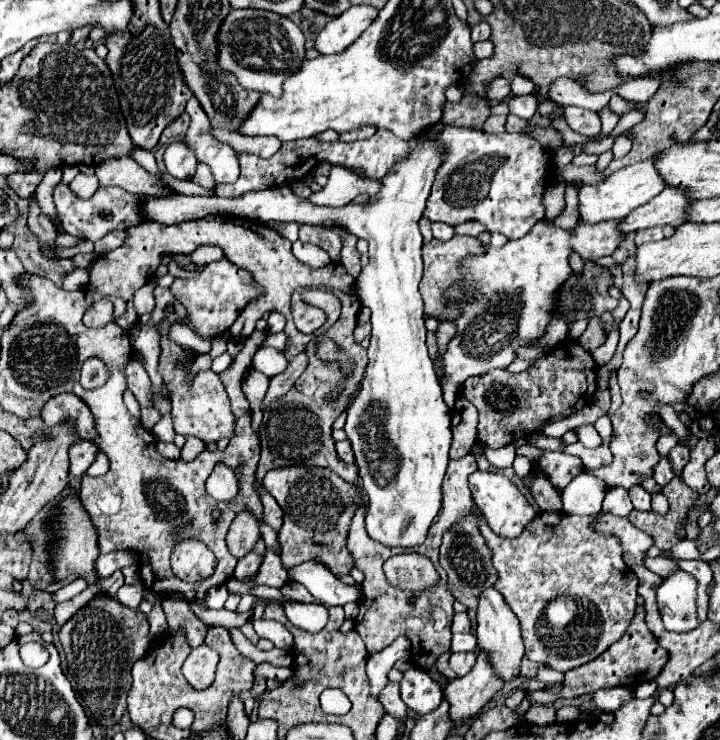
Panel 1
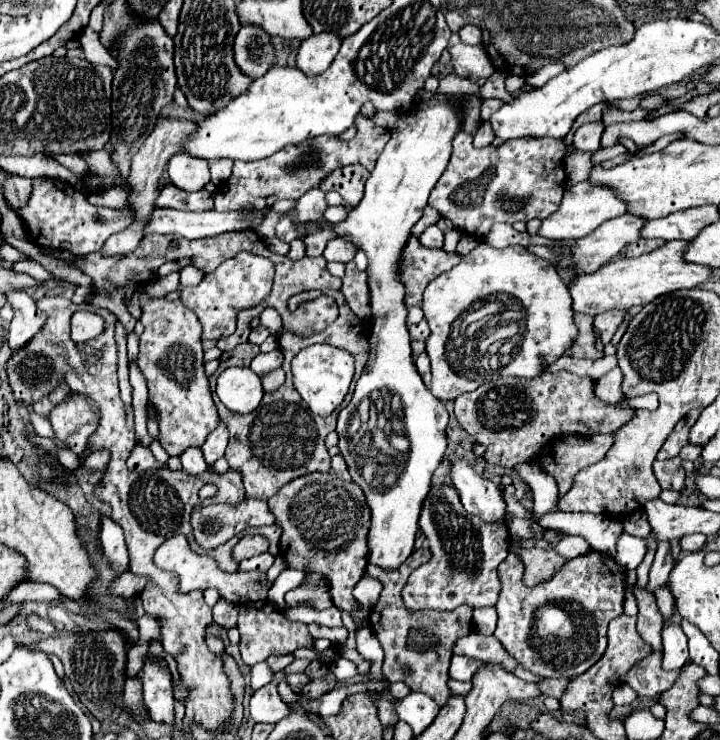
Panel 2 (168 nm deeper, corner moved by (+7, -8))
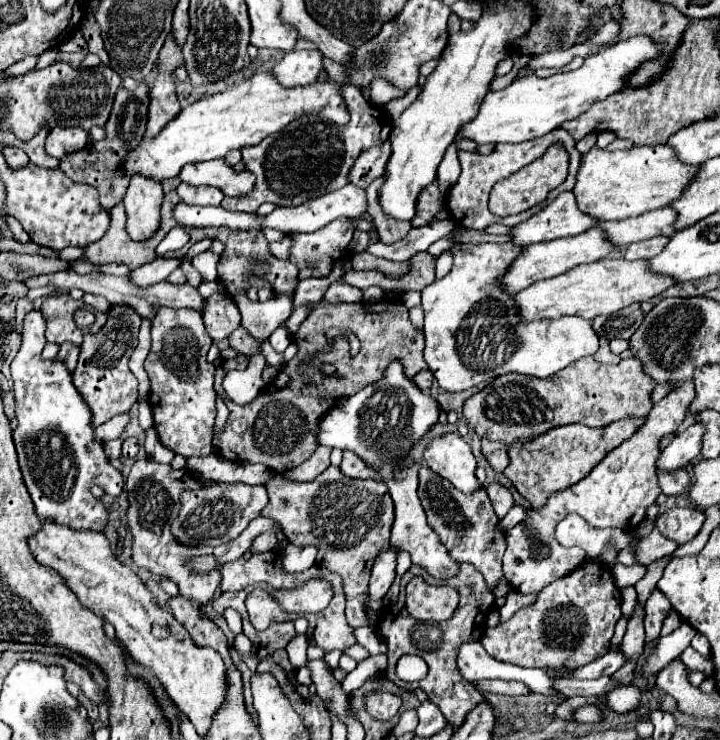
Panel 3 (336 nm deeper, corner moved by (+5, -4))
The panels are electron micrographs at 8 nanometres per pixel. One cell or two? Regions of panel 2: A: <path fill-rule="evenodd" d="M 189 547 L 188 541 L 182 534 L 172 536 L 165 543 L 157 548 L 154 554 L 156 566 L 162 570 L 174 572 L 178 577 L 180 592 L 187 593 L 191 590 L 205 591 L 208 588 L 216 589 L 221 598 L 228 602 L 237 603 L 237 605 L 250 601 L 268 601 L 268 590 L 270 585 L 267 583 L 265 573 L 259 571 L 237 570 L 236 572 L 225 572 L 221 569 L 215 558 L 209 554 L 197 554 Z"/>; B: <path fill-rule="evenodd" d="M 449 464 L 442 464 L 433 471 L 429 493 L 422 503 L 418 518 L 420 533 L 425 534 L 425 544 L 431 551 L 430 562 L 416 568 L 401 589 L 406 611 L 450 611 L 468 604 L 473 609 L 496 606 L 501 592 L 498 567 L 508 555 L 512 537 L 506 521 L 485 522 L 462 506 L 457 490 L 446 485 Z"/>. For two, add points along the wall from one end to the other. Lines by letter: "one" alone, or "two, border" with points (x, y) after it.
A: one
B: one

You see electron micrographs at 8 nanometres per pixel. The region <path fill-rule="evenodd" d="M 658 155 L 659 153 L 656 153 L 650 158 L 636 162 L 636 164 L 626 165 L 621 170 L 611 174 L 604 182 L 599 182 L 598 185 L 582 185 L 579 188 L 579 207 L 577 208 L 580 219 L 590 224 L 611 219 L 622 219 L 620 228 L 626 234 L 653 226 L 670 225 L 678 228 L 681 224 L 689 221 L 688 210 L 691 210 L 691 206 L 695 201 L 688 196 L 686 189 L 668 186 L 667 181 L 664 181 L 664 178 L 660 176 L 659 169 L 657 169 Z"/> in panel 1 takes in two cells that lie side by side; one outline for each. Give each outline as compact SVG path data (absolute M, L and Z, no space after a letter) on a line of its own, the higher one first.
M656 153L636 164L626 165L598 185L582 185L579 188L579 207L577 208L580 219L590 224L623 219L627 214L631 214L632 210L639 209L639 206L644 206L662 190L669 188L667 181L664 181L657 169L658 155L659 153Z
M669 187L662 190L652 201L632 210L620 223L624 233L637 232L653 226L670 225L678 228L689 221L688 210L691 210L694 199L688 196L686 189Z

